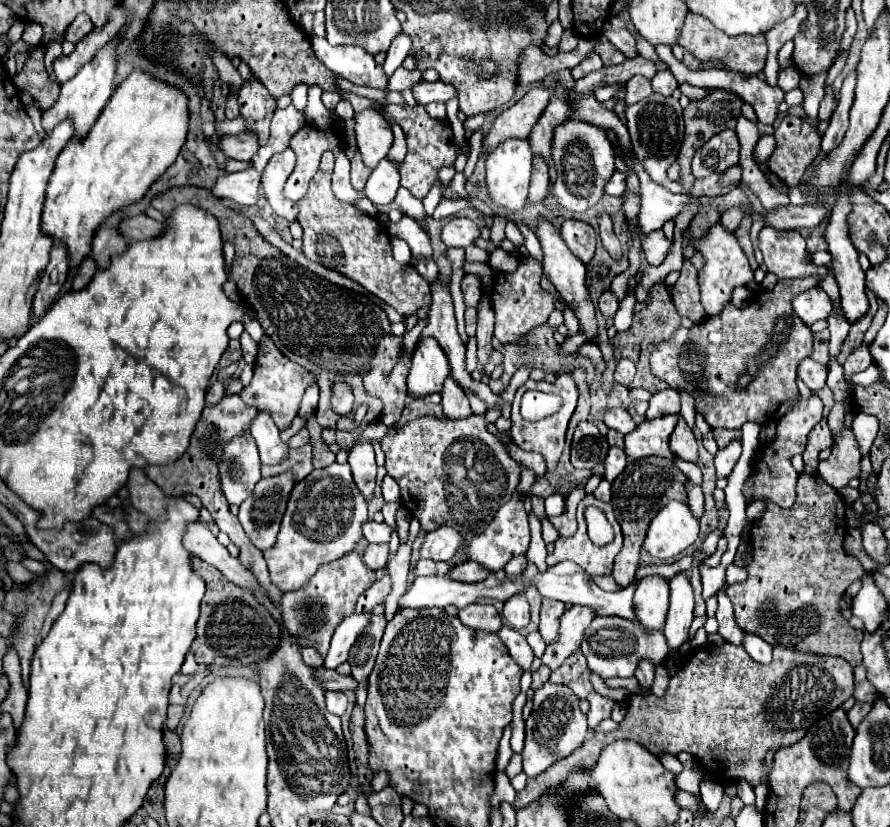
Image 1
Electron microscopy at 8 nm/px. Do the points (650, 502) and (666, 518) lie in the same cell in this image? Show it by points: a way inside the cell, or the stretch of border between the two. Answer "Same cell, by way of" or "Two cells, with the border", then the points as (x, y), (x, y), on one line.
Two cells, with the border (643, 548), (652, 518), (671, 499), (677, 498), (681, 501), (687, 501)

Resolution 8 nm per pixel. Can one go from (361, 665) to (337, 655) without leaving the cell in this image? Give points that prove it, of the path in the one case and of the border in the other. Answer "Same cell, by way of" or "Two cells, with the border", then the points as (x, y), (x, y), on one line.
Two cells, with the border (347, 661), (348, 656), (350, 656), (350, 650), (355, 647), (356, 640), (359, 639), (364, 628), (371, 624), (372, 616), (375, 615), (374, 610)

